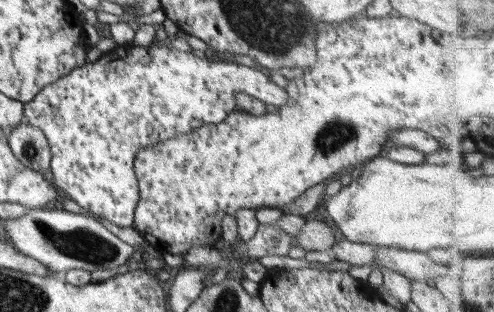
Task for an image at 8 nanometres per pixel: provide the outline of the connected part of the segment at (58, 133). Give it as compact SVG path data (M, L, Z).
M119 44L93 63L86 62L83 67L72 69L68 75L44 87L32 101L24 103L24 120L44 133L49 144L52 153L49 177L55 186L82 209L120 227L133 225L140 199L138 178L133 166L138 150L156 146L164 139L172 139L181 133L190 133L207 123L222 123L238 109L237 94L246 94L276 107L289 103L287 91L258 69L251 69L236 61L209 61L196 57L192 52L183 54L166 46Z

